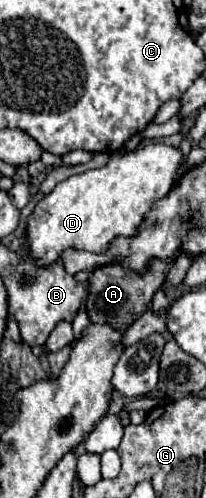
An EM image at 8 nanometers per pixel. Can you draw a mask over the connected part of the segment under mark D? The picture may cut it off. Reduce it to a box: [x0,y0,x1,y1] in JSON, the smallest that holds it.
[25,144,183,268]

